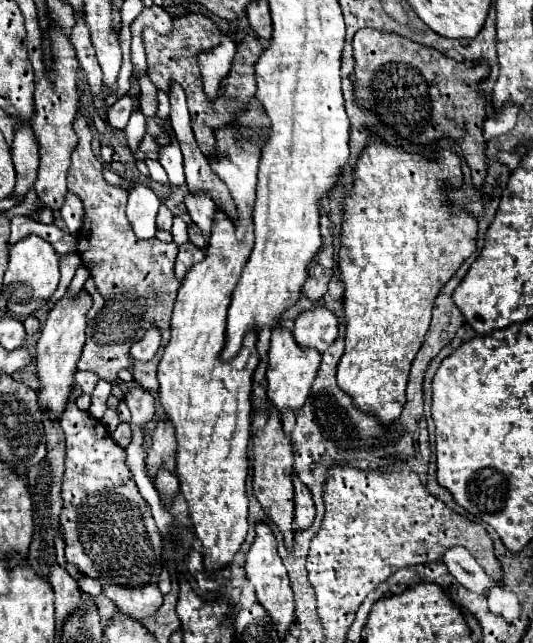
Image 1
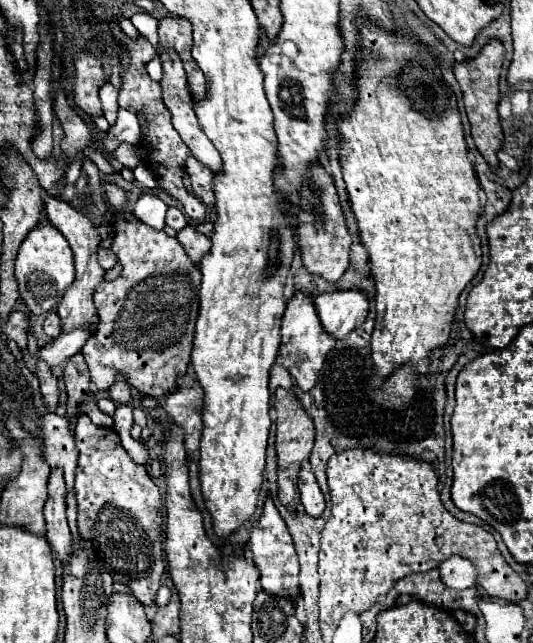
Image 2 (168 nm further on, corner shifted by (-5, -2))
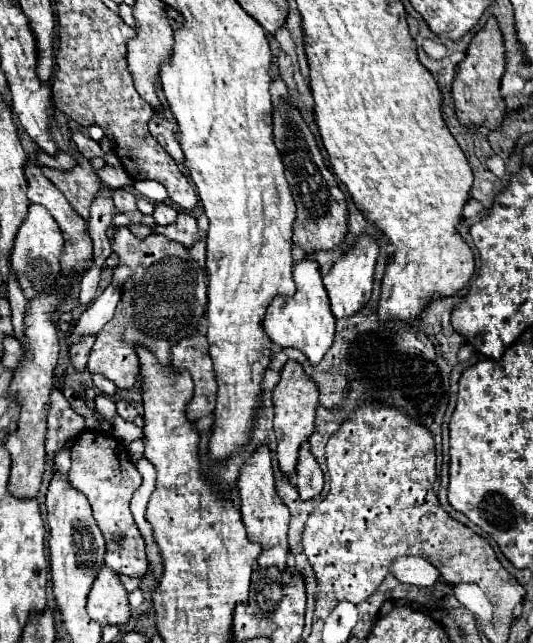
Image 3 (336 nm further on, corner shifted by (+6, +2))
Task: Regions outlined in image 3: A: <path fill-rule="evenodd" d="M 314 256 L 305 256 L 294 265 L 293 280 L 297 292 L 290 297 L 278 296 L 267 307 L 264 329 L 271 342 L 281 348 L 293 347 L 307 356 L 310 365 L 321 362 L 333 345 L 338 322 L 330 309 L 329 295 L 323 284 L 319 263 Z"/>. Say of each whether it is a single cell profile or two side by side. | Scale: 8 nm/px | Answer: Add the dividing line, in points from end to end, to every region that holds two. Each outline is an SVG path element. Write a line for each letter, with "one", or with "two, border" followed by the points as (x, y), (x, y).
A: one

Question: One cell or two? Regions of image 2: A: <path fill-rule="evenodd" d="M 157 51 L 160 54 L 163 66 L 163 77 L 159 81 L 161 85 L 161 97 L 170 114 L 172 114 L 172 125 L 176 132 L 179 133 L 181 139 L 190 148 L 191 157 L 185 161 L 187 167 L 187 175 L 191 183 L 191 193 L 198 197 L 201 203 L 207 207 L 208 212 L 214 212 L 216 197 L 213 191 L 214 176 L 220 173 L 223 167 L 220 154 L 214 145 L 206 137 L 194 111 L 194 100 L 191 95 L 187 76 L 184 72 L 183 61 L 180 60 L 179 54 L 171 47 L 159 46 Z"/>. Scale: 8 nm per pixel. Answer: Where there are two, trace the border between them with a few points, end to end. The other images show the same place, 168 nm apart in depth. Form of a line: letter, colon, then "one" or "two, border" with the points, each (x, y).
A: two, border (191, 157), (193, 156), (203, 164), (213, 176)

